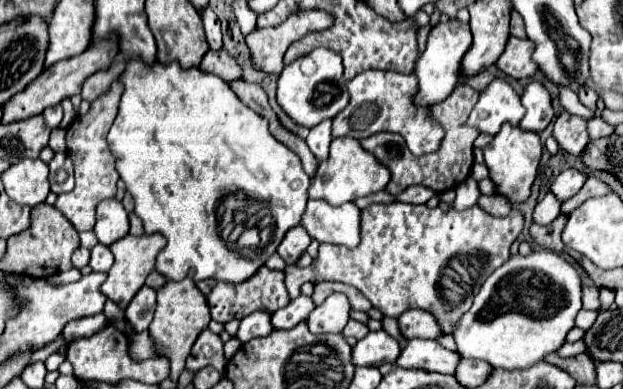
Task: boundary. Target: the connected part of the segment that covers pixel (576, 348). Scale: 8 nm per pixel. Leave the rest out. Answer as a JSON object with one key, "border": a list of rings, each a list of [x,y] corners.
{"border":[[[565,341],[561,345],[561,349],[555,351],[559,357],[573,357],[573,355],[579,355],[579,353],[585,353],[585,343],[583,341],[577,341],[577,343],[569,343]]]}

